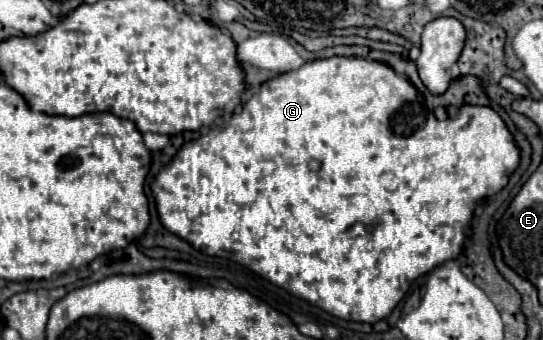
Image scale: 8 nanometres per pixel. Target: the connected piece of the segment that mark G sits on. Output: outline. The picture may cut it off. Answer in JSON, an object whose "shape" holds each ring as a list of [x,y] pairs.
{"shape":[[[329,57],[305,63],[297,71],[289,71],[287,75],[277,75],[265,81],[261,91],[251,95],[251,99],[243,103],[241,111],[233,113],[229,121],[223,125],[213,125],[199,139],[185,143],[171,163],[155,175],[151,191],[155,195],[155,205],[163,227],[191,243],[195,249],[213,257],[231,259],[335,317],[377,323],[395,309],[417,277],[431,271],[431,267],[439,267],[439,263],[445,263],[447,259],[455,259],[461,253],[465,241],[463,227],[471,221],[475,203],[501,191],[517,165],[519,149],[503,119],[491,107],[465,105],[459,109],[455,119],[449,117],[447,121],[439,121],[435,113],[425,111],[417,101],[417,89],[405,77],[397,75],[389,65],[367,61],[363,57]]]}

